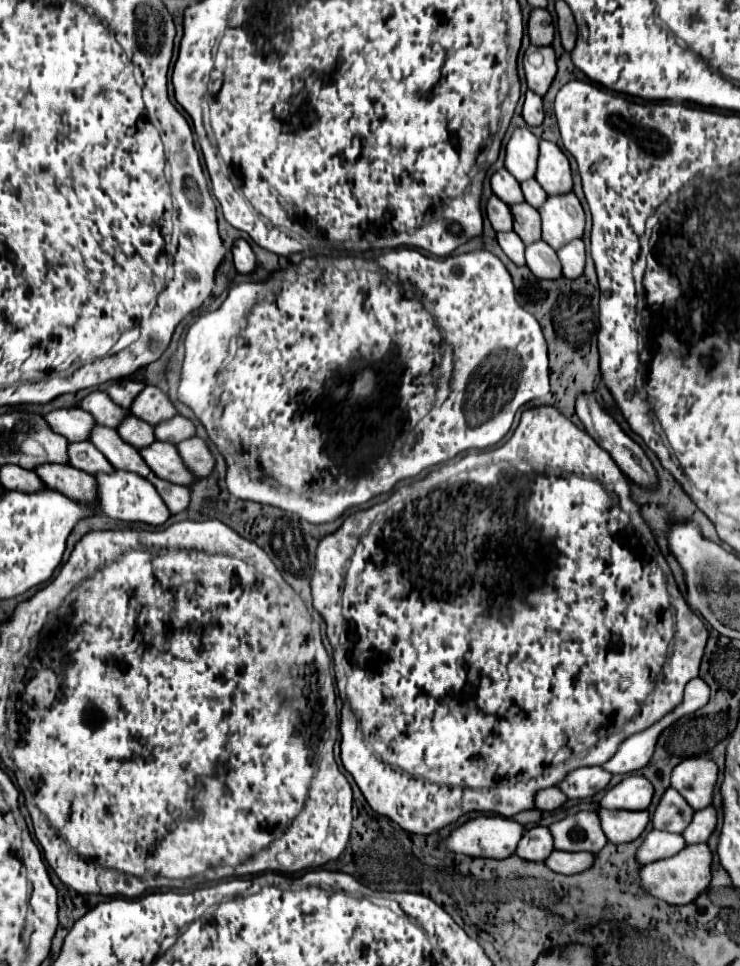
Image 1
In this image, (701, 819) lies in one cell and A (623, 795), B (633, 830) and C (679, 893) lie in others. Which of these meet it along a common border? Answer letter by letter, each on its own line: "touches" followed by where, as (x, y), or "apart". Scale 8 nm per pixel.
A: apart
B: apart
C: touches (695, 843)

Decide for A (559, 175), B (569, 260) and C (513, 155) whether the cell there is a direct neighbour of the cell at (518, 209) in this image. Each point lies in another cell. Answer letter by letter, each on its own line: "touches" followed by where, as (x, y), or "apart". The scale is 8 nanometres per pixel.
A: apart
B: apart
C: apart

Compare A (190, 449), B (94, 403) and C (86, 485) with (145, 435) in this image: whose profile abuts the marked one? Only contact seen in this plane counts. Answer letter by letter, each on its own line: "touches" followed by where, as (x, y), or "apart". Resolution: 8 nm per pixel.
A: apart
B: touches (122, 419)
C: apart

